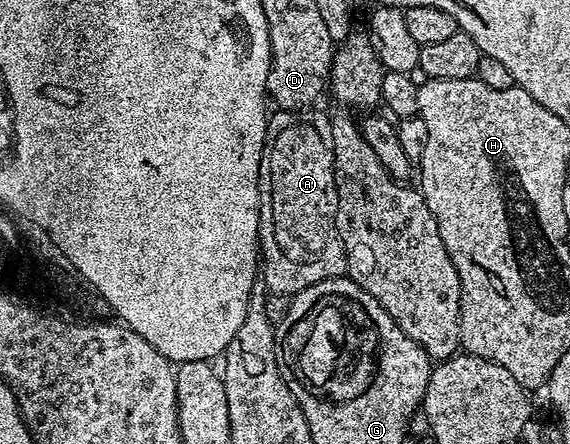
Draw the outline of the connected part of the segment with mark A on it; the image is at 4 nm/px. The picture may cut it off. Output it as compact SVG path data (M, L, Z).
M278 110L267 119L262 175L258 186L258 242L260 276L271 293L293 297L316 282L335 280L346 272L346 252L338 236L338 195L334 181L334 143L327 113Z

